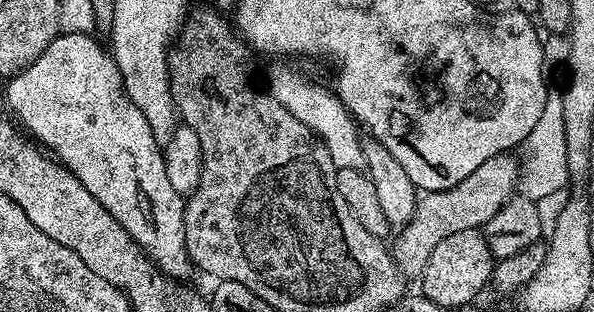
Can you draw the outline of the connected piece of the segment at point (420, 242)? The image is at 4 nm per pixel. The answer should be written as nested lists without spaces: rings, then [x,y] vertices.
[[[501,153],[488,163],[480,163],[468,179],[460,179],[456,187],[436,191],[435,193],[422,193],[417,198],[415,213],[405,226],[400,229],[398,238],[392,241],[392,252],[398,270],[407,279],[421,278],[424,267],[428,267],[428,259],[432,250],[436,248],[440,239],[448,235],[456,235],[456,231],[468,231],[469,229],[481,230],[507,205],[511,197],[515,196],[520,185],[520,161],[510,153]]]

